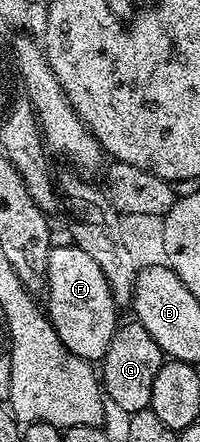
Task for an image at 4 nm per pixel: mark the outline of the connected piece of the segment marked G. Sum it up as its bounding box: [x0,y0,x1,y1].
[101,322,165,414]

